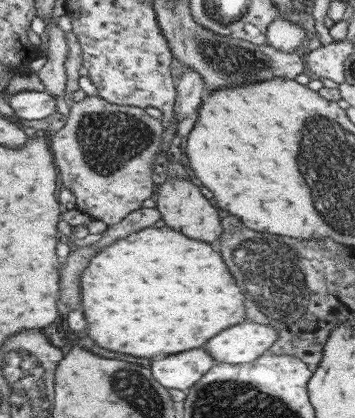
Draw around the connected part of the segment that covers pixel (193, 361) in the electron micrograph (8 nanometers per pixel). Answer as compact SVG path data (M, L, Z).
M194 348L156 360L152 372L166 388L176 388L186 393L216 364L204 348Z

